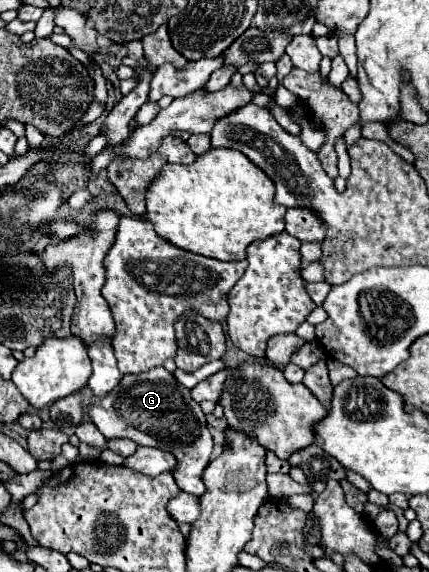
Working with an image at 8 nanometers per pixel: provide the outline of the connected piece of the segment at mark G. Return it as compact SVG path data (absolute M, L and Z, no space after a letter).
M155 367L141 375L123 375L111 393L107 393L103 399L91 399L87 413L91 423L105 435L105 439L125 437L137 445L149 445L173 453L177 459L173 475L179 489L195 497L205 493L201 473L209 463L213 439L199 403L191 399L189 389L177 383L177 379L165 367Z

